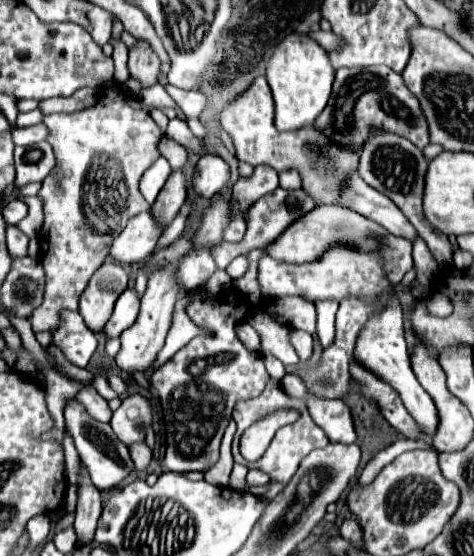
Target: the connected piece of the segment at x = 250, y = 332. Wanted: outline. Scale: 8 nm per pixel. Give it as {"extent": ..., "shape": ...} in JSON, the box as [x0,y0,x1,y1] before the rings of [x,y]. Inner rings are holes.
{"extent":[237,319,261,351],"shape":[[[246,319],[237,325],[237,335],[249,351],[261,351],[261,339]]]}

